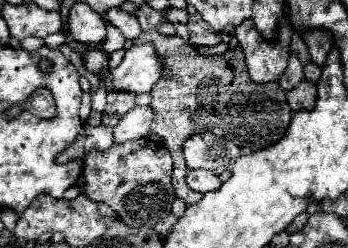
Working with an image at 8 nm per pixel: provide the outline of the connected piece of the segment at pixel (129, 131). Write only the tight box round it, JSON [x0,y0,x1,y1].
[113,107,155,143]

